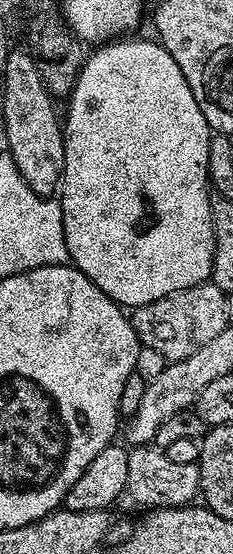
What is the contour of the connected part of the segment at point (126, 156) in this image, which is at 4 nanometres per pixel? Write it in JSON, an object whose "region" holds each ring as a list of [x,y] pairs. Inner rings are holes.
{"region":[[[112,39],[100,44],[95,54],[84,60],[71,96],[66,102],[67,117],[62,122],[63,146],[65,147],[65,167],[61,182],[61,204],[63,206],[63,230],[70,264],[81,270],[102,293],[120,307],[138,307],[148,305],[170,293],[188,289],[194,285],[202,285],[211,276],[213,255],[215,254],[215,232],[211,222],[209,207],[209,143],[213,130],[207,126],[205,115],[201,115],[201,107],[197,107],[197,99],[193,99],[193,91],[189,91],[189,83],[185,83],[185,75],[181,75],[181,67],[165,51],[158,40],[131,41],[135,39]]]}

